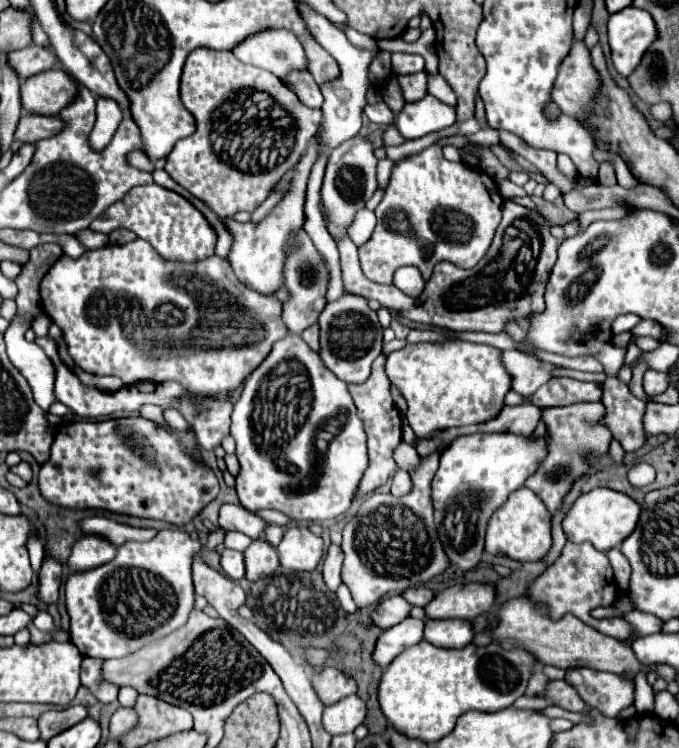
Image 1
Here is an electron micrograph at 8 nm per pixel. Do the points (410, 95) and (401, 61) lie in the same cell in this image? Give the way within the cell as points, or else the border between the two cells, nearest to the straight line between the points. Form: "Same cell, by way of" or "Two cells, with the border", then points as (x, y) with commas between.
Two cells, with the border (399, 75), (424, 72)

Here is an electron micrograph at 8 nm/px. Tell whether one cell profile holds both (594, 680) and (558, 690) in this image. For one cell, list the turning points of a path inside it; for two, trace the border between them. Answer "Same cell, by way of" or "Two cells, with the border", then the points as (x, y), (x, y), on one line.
Two cells, with the border (564, 680), (577, 690), (577, 693), (579, 693), (581, 699), (583, 699), (583, 701), (585, 701), (585, 703), (587, 704), (587, 708)

